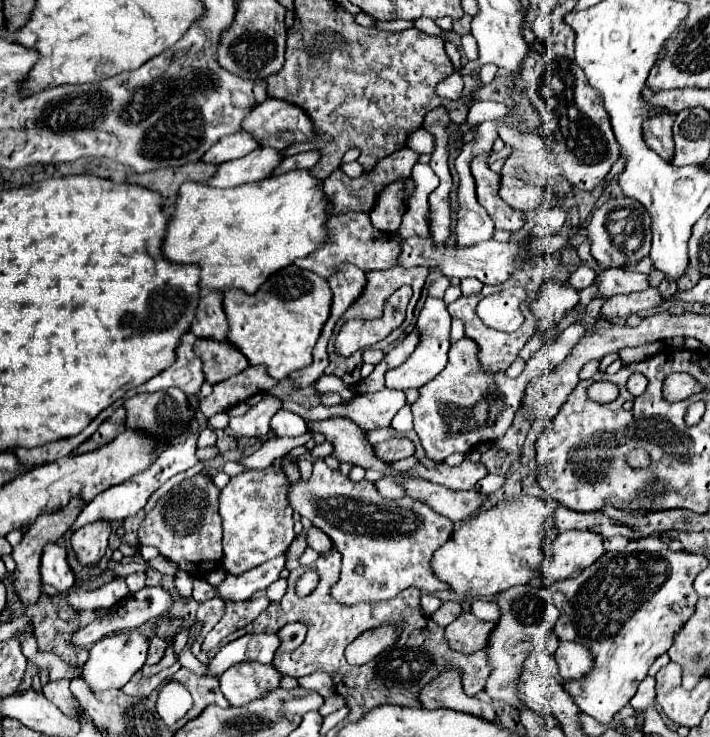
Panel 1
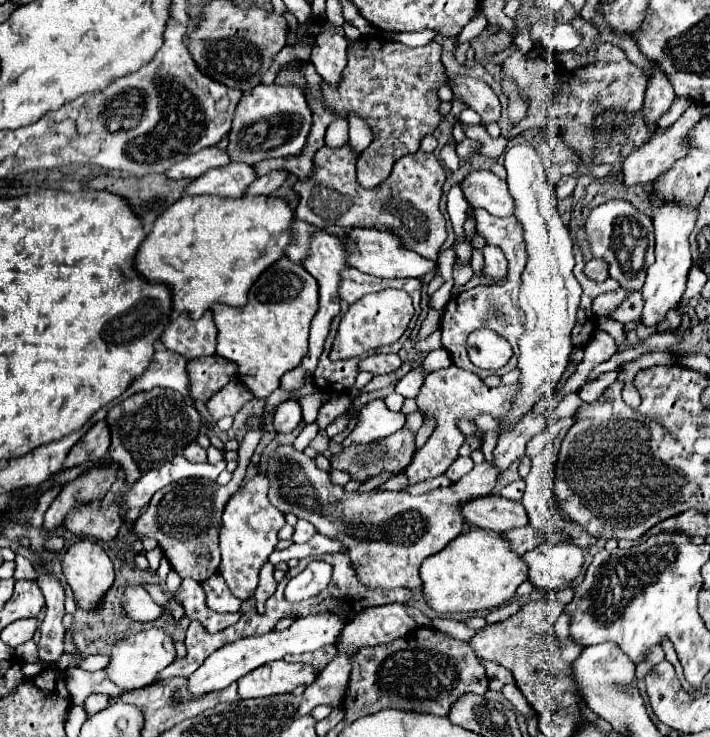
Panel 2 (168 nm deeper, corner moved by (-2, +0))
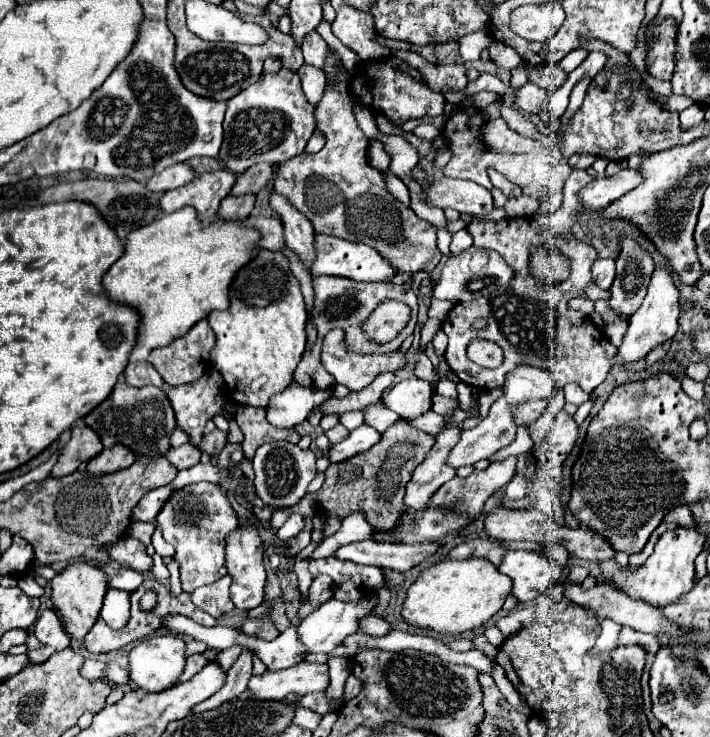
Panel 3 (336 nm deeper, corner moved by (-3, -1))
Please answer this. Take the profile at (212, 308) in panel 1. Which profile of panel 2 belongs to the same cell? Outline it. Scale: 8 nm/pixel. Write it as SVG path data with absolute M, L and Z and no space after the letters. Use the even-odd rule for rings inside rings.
M206 310L198 320L192 320L188 312L180 312L172 318L160 340L168 350L184 354L184 358L196 358L216 352L216 334L212 310Z

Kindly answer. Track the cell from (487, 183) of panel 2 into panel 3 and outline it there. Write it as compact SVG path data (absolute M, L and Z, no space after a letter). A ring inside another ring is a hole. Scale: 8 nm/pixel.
M443 177L443 179L431 181L423 191L425 191L427 203L441 209L451 207L459 213L469 213L469 215L483 215L493 211L491 193L473 181Z

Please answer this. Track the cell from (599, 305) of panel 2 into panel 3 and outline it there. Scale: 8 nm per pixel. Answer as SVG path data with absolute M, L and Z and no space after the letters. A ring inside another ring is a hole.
M575 297L569 301L569 309L575 309L575 311L581 311L585 315L591 315L593 313L593 301L587 299L587 297Z

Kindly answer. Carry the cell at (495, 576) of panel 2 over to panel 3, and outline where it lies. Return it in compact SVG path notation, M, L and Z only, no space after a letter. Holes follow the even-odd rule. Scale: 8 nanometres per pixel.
M485 559L441 561L425 569L407 589L401 617L417 629L431 629L439 635L459 635L483 627L501 607L511 591L509 579Z

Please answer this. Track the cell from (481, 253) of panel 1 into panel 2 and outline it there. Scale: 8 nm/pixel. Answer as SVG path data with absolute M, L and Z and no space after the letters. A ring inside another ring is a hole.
M356 228L352 232L352 238L356 238L358 248L348 250L348 266L358 268L360 272L380 276L380 278L420 278L428 272L438 270L438 260L430 260L420 256L414 250L408 250L402 242L402 238L390 230L378 230L378 228Z

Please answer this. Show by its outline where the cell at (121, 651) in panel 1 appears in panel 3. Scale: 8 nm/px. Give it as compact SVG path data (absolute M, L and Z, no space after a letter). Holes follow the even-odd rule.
M151 635L151 639L141 641L129 653L129 677L133 687L159 693L179 683L179 677L185 669L185 641L175 635Z

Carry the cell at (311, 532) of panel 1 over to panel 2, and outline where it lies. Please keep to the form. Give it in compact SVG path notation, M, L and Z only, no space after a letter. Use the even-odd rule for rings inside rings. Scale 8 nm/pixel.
M298 520L298 524L296 524L296 532L294 532L292 540L294 540L296 544L304 544L304 542L312 540L312 536L314 536L314 534L316 534L316 528L314 528L310 522Z

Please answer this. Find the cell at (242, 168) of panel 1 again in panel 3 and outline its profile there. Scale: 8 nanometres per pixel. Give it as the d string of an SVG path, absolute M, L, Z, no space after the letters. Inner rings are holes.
M219 169L195 177L183 187L167 191L161 195L159 209L165 213L173 213L183 207L193 207L201 221L213 221L221 199L227 197L227 191L235 185L233 173Z

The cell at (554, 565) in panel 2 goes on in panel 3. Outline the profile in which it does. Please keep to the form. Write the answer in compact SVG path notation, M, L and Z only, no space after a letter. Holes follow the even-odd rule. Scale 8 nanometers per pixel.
M507 551L499 571L511 579L511 595L519 603L527 603L545 593L547 587L559 579L563 567L553 565L539 551Z

